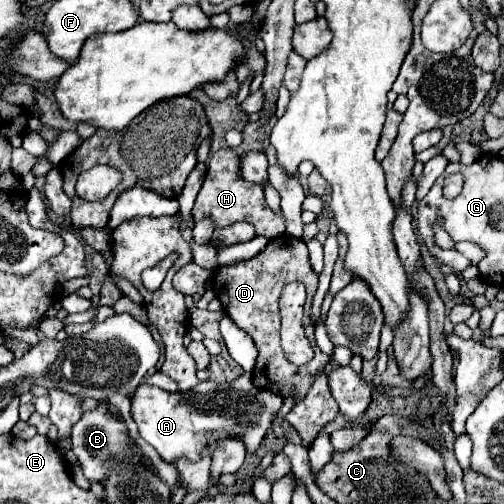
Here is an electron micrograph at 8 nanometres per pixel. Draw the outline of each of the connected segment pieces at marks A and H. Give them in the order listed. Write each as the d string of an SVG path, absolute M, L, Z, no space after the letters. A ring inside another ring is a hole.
M242 374L226 388L216 388L214 380L202 380L192 392L164 392L156 386L140 384L132 398L132 418L140 436L156 448L164 462L174 464L180 458L200 460L206 448L212 450L216 440L236 436L244 442L248 454L256 454L266 432L276 424L282 398L274 392L260 390L252 384L250 374Z
M220 148L208 160L206 178L204 178L204 184L198 192L196 204L194 204L194 220L198 222L202 218L210 218L214 222L214 228L228 228L236 222L248 222L256 228L256 236L264 236L270 240L284 234L284 230L286 230L282 214L274 214L268 208L268 204L264 200L262 186L252 184L242 178L240 162L238 162L238 156L232 148Z

